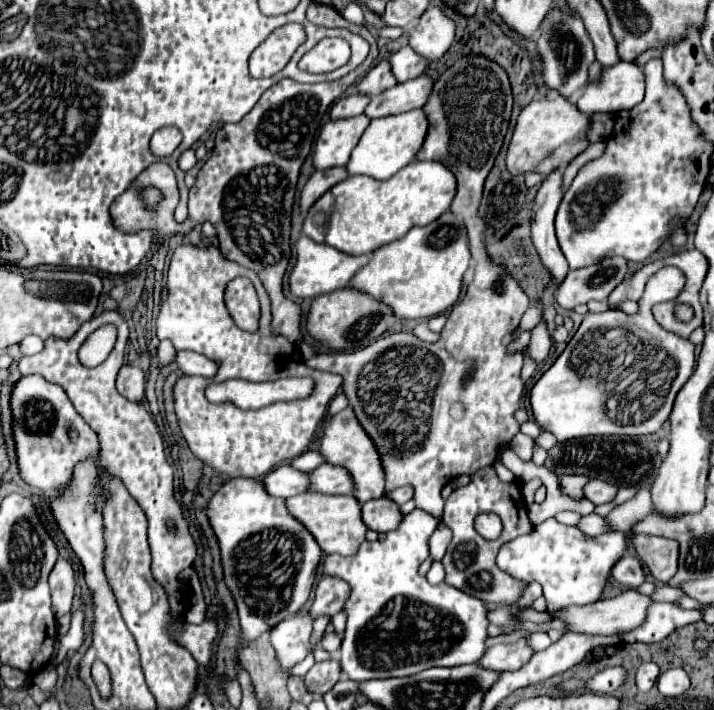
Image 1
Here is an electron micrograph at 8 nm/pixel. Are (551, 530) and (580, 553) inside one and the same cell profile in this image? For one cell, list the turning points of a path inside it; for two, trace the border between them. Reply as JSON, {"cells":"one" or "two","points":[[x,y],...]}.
{"cells":"one","points":[[560,544]]}

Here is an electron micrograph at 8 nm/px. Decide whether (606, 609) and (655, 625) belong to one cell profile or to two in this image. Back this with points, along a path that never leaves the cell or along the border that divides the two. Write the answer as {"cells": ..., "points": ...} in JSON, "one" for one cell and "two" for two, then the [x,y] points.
{"cells":"two","points":[[621,635],[624,632],[638,628],[638,626],[642,626],[647,620],[647,611],[655,602]]}

